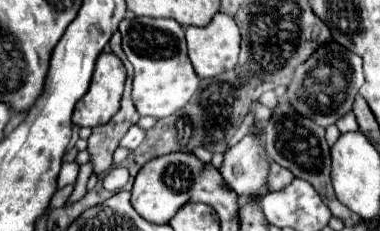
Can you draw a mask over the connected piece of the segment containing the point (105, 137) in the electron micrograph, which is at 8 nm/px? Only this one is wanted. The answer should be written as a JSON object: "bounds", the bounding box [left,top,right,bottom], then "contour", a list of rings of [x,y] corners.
{"bounds":[88,63,140,175],"contour":[[[124,63],[124,65],[128,65],[128,81],[126,81],[124,97],[122,97],[122,107],[106,125],[96,127],[96,131],[92,131],[92,135],[88,139],[88,153],[90,153],[90,161],[94,165],[92,173],[96,173],[96,175],[102,175],[104,171],[108,171],[112,167],[112,153],[120,145],[120,139],[140,119],[140,115],[136,113],[136,107],[130,99],[132,65],[130,63]]]}

